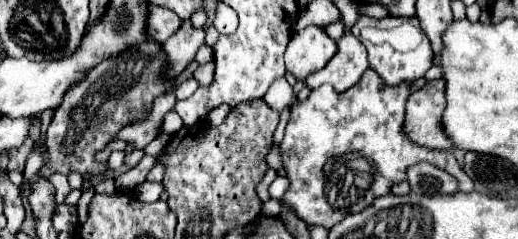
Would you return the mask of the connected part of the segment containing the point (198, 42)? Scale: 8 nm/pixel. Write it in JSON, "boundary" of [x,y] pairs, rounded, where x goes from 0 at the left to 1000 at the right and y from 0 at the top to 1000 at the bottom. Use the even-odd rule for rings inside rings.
{"boundary":[[[357,79],[346,130],[315,180],[315,205],[326,230],[326,289],[322,289],[326,331],[342,322],[373,255],[380,205],[392,188],[392,163],[396,121],[376,121],[369,88]]]}

